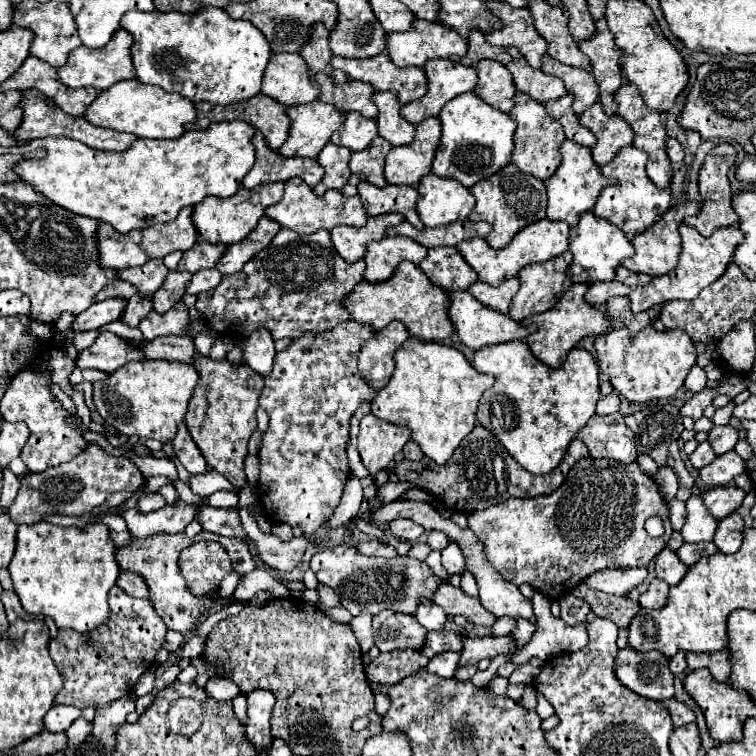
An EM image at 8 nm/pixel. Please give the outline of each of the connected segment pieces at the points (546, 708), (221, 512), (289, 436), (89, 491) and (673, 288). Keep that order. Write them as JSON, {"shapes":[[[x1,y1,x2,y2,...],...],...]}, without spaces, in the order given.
{"shapes":[[[537,692,536,712,542,720,545,720,555,713,553,706,551,706,551,704,549,704,545,697,539,692]],[[203,506,199,508,195,520,201,524,203,530,221,534,221,536,233,536,233,538,247,538,239,514,233,508,213,508,213,506]],[[347,320,323,334,303,332,297,340,291,340,285,350,277,352,275,366,265,378,265,388,259,398,259,406,269,414,269,428,263,434,259,448,259,486,261,504,265,512,269,512,267,516,271,520,289,524,291,528,299,526,305,534,313,534,337,508,345,482,351,474,345,452,349,440,349,420,363,402,371,402,377,396,377,390,369,386,357,368,361,346,373,336,375,328,371,324]],[[91,442,71,462,47,468,45,472,39,474,29,472,27,476,21,476,19,482,21,488,17,492,17,498,9,506,9,516,15,524,35,524,43,520,43,516,47,514,61,514,61,516,89,514,93,508,105,504,109,494,137,492,145,484,145,478,129,458,111,456,99,444]],[[681,224,679,226,679,234,683,238,683,250,681,250,677,268,669,274,667,282,665,282,665,276,659,276,659,278,653,278,651,284,635,288,635,292,631,292,631,296,629,296,633,312,643,312,643,310,649,310,655,304,665,304,669,300,691,300,691,298,697,298,701,288,713,284,717,278,721,278,725,274,725,270,731,264,731,258,735,254,735,248,745,238,743,232,739,228,733,228,733,226,719,228,709,238,705,238,693,226]]]}

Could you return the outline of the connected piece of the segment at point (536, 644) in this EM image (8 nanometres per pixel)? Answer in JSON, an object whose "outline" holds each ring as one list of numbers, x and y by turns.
{"outline":[[535,592,533,612,537,618,537,630,529,644,525,644,517,654,511,656,513,664,525,664,533,656,547,660,561,652,577,652,583,648,583,644,587,644,589,640,587,626,585,624,569,626,561,618,553,618,549,604,551,602,547,596]]}

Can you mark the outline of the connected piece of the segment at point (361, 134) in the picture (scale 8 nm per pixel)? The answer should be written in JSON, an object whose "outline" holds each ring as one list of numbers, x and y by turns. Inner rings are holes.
{"outline":[[347,112,345,124,331,136,331,142,355,152,355,150,365,150,375,136,377,136,375,120,369,120,359,112]]}

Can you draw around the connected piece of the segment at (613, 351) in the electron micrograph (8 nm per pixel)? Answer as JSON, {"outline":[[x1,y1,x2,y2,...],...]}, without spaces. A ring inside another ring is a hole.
{"outline":[[653,326,641,330,641,338,633,338,627,328,615,328,595,338,595,350,601,370,609,376,613,388,629,402,649,402,655,398,671,398,683,386,685,376,695,364,695,346,683,330,659,332]]}

